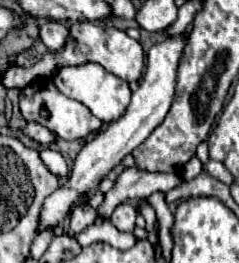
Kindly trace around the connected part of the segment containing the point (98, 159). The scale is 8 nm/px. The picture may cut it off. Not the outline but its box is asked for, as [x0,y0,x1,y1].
[38,33,188,233]

